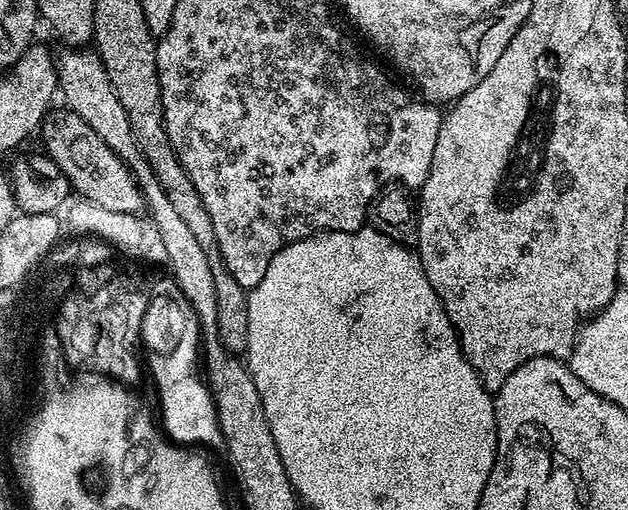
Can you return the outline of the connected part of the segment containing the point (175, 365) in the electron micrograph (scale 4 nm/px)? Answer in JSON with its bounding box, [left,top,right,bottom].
[149,284,219,446]

